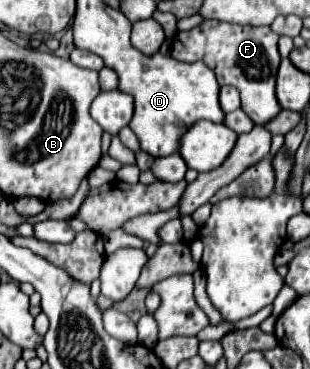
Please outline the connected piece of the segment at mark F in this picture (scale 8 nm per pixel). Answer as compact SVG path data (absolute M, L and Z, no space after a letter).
M206 19L190 31L178 31L172 57L178 61L204 61L218 77L220 85L234 85L240 91L242 109L258 125L274 119L282 107L276 99L276 73L280 67L278 35L270 27L232 25L216 19Z

